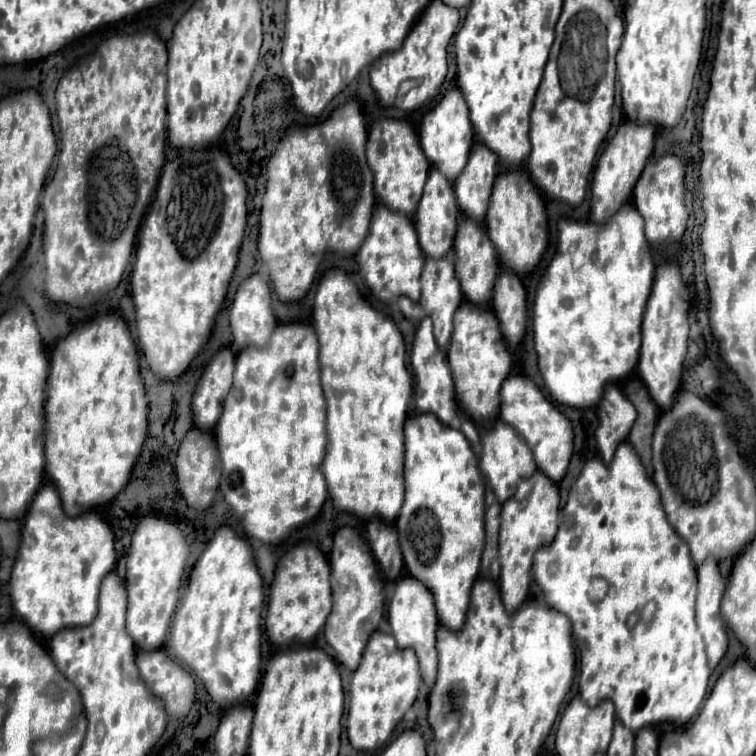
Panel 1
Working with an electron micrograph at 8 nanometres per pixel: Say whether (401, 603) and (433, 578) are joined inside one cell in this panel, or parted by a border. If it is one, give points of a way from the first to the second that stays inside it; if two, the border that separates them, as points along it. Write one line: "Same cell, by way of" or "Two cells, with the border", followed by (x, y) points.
Two cells, with the border (404, 573), (412, 575), (412, 578), (419, 579), (420, 582), (424, 583), (424, 586), (428, 587), (428, 590), (432, 591), (439, 624)

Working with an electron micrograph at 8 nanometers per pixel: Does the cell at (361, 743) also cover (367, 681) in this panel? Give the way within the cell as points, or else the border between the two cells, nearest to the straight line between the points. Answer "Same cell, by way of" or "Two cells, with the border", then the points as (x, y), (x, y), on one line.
Same cell, by way of (367, 742), (369, 731), (371, 720), (355, 685)

